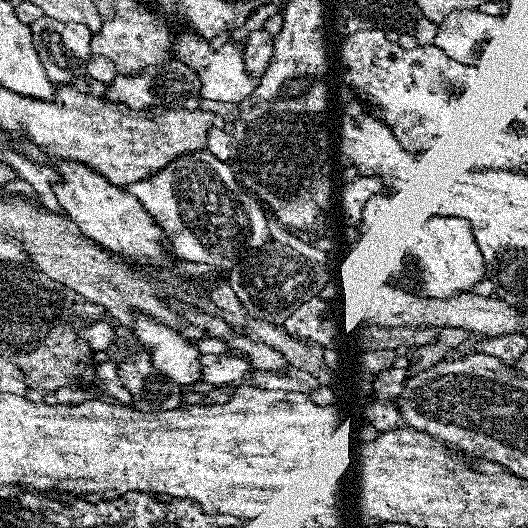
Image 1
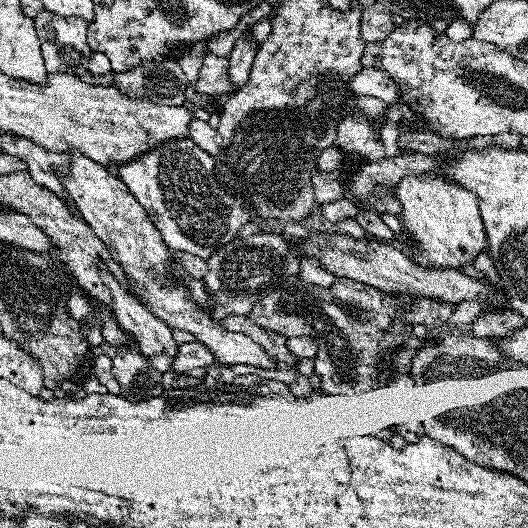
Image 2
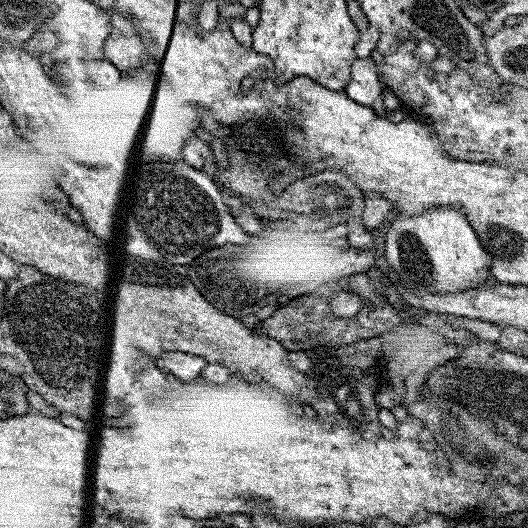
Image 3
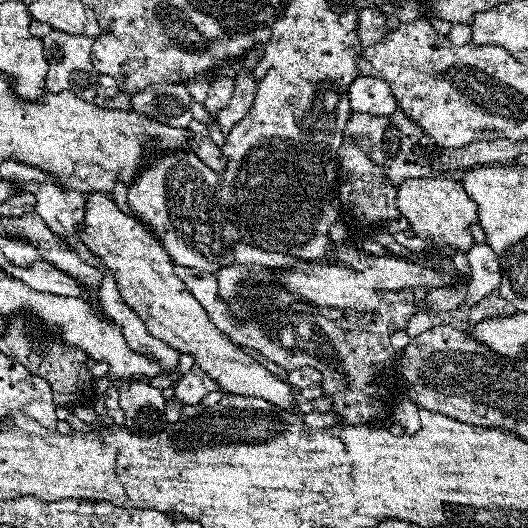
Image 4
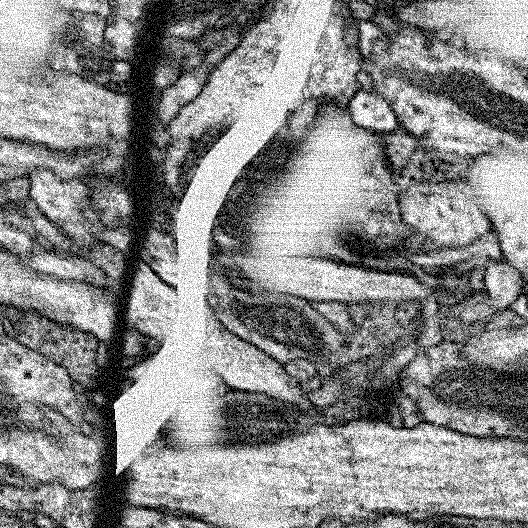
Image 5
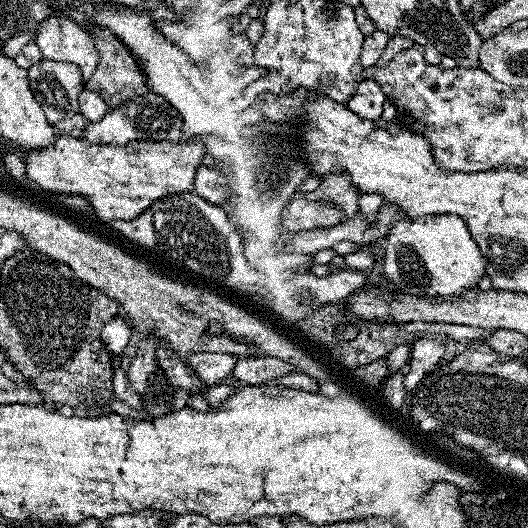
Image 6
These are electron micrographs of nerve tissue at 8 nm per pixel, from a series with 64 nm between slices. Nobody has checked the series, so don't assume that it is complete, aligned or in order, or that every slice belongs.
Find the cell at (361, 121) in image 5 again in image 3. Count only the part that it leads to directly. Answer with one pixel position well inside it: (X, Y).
(364, 87)

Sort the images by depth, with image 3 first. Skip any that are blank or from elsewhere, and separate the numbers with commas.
3, 6, 1, 2, 4, 5

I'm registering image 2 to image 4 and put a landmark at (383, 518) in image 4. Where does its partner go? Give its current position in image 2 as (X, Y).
(383, 527)

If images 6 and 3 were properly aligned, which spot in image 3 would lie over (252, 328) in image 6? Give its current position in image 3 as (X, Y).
(222, 333)

